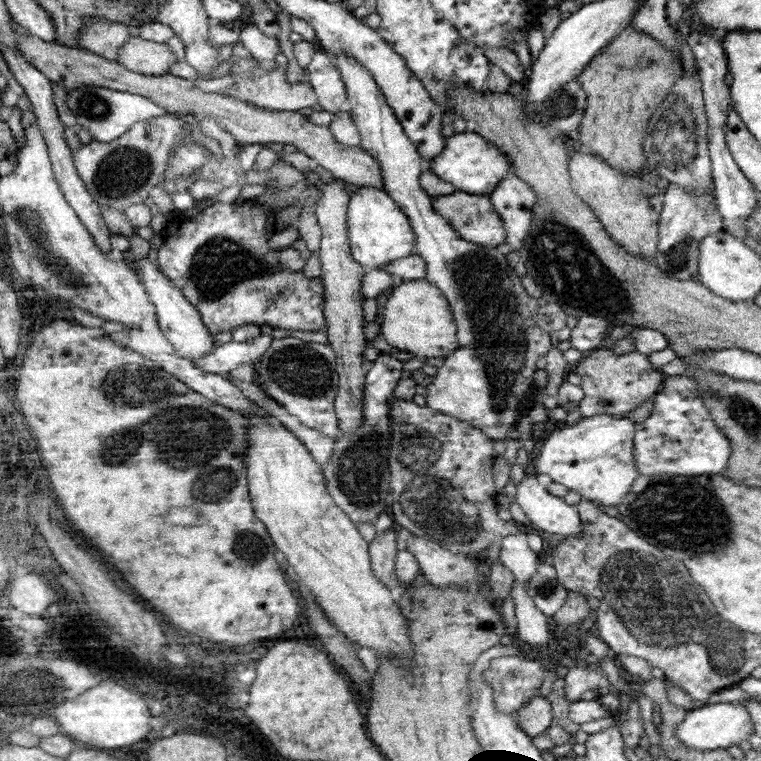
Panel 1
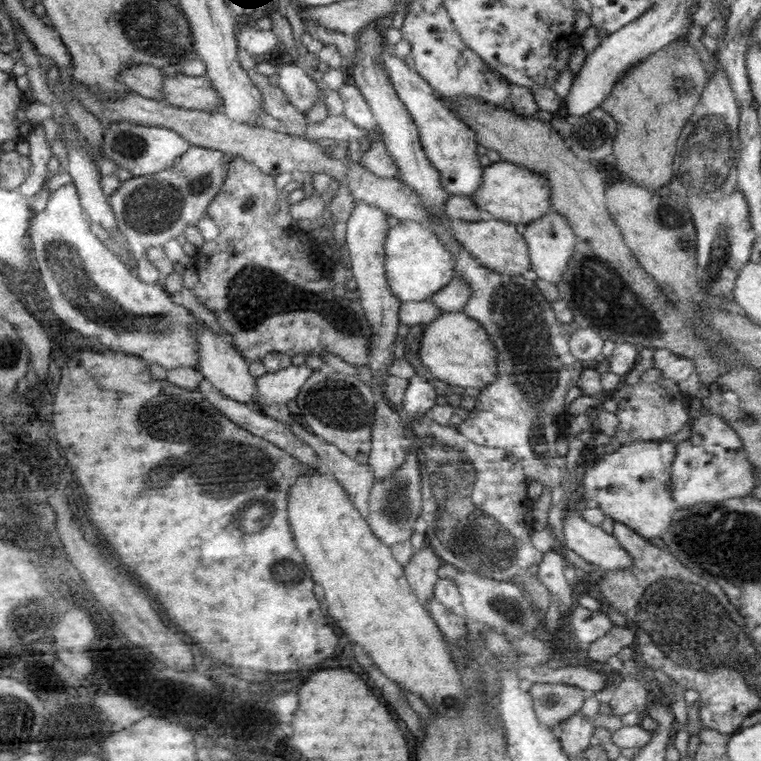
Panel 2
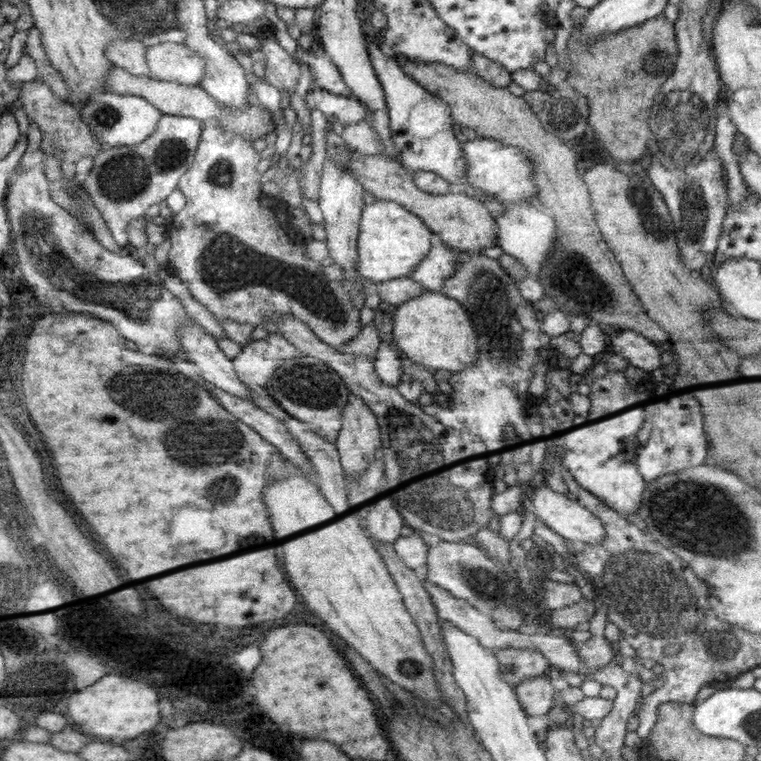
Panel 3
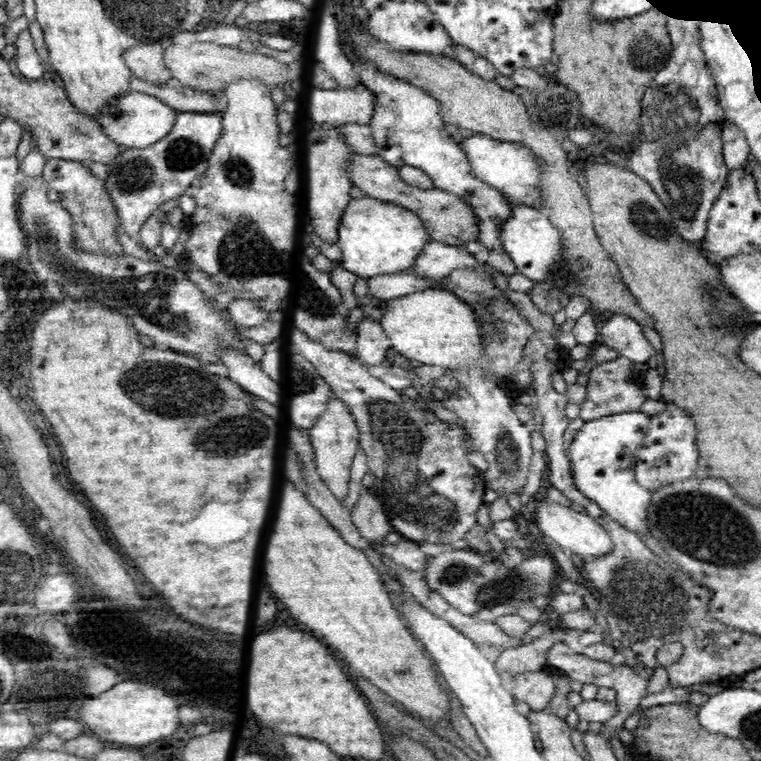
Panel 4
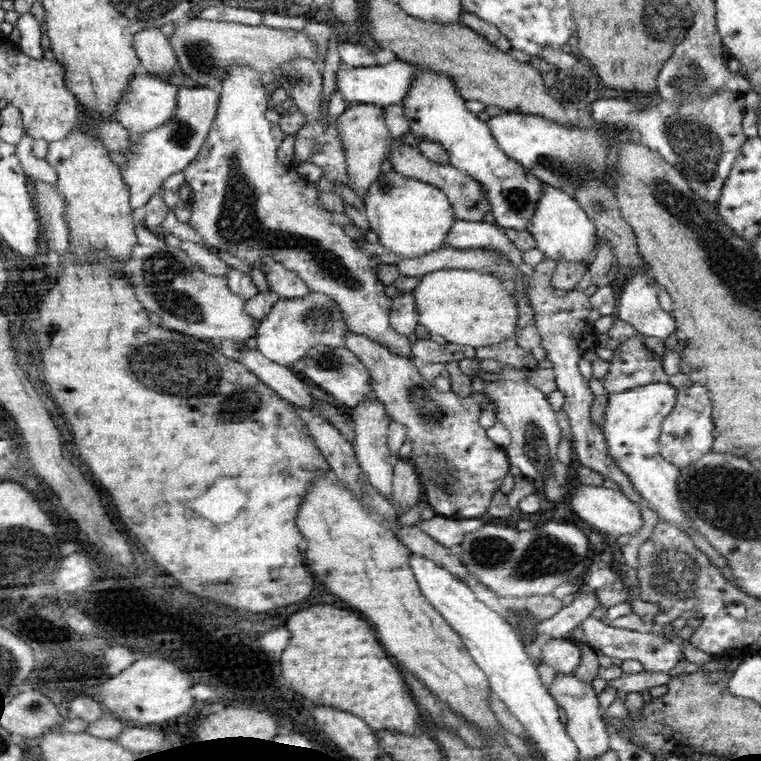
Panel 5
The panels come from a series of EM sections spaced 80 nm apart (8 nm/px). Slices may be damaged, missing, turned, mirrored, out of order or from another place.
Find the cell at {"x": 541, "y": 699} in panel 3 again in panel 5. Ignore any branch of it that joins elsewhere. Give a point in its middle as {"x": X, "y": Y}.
{"x": 563, "y": 656}

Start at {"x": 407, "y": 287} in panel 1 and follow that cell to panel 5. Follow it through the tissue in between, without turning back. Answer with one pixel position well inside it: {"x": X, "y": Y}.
{"x": 470, "y": 309}

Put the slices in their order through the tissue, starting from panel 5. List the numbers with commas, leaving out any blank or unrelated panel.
5, 4, 3, 2, 1

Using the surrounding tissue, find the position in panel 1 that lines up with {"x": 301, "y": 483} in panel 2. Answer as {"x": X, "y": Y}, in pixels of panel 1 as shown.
{"x": 266, "y": 451}

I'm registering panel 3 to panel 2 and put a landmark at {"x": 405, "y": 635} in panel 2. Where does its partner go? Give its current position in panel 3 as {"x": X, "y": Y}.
{"x": 365, "y": 596}

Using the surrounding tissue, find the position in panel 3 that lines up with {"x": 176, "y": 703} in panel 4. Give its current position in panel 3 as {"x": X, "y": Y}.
{"x": 163, "y": 694}

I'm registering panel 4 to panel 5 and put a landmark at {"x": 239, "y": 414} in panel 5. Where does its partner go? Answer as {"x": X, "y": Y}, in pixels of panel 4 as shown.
{"x": 247, "y": 438}

